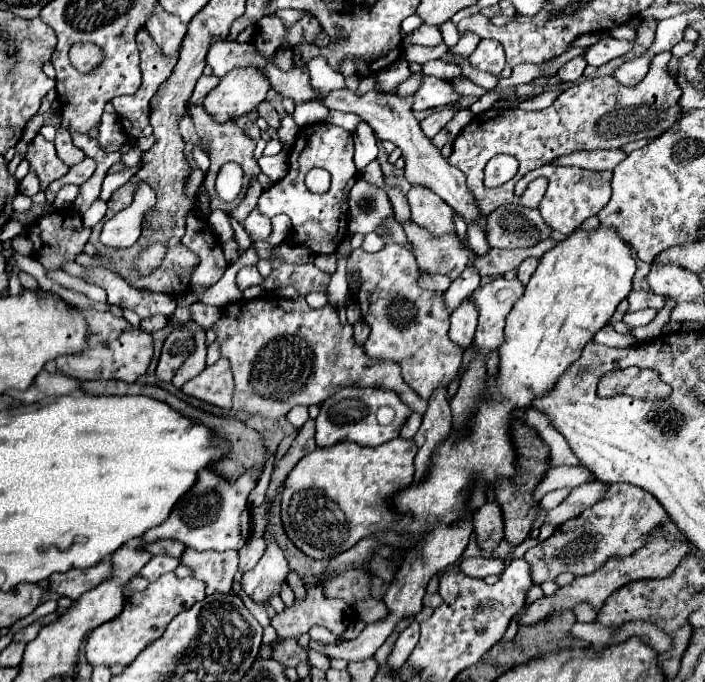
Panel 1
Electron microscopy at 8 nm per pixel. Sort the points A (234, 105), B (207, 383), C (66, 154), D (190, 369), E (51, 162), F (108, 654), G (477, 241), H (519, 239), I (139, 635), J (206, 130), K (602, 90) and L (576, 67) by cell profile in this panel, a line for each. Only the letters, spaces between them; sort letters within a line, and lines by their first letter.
A
B
C
D
E
F I
G
H
J
K
L

